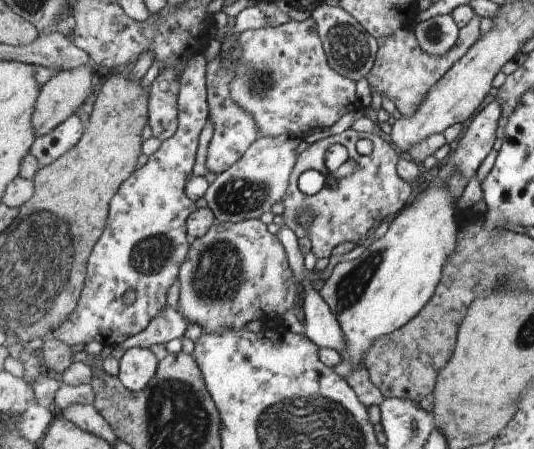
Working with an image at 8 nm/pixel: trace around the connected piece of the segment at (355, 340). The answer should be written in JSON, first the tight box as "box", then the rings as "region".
{"box":[320,183,459,407],"region":[[[447,183],[441,187],[433,187],[432,184],[429,188],[426,188],[425,191],[421,192],[419,196],[415,199],[410,206],[407,206],[402,212],[400,212],[395,218],[393,218],[388,231],[385,235],[373,242],[367,249],[362,249],[358,252],[357,256],[350,260],[344,261],[337,264],[334,268],[331,276],[328,278],[328,281],[323,284],[320,294],[323,296],[323,299],[329,304],[331,311],[335,314],[339,325],[344,333],[344,340],[346,341],[346,348],[342,358],[345,361],[350,361],[352,368],[352,374],[345,378],[346,382],[354,388],[355,393],[358,395],[358,398],[361,400],[362,404],[365,407],[375,406],[381,407],[385,402],[386,398],[383,395],[383,392],[379,390],[377,386],[371,380],[371,365],[369,362],[365,362],[364,357],[369,350],[375,345],[375,342],[378,339],[386,338],[389,334],[396,332],[398,329],[401,329],[403,326],[406,326],[409,322],[412,322],[422,311],[425,306],[431,301],[431,298],[435,295],[435,292],[438,288],[438,285],[442,282],[443,270],[445,264],[449,261],[449,256],[453,253],[454,247],[457,245],[457,226],[458,220],[455,218],[455,205],[459,198],[452,198],[447,192]]]}

